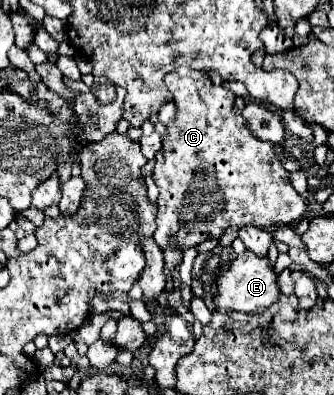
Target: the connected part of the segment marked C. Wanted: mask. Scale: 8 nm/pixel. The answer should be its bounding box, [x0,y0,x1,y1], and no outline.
[153,68,307,292]

